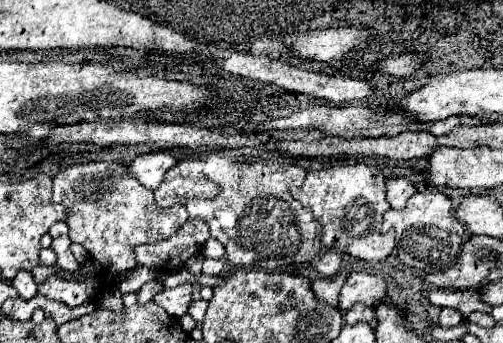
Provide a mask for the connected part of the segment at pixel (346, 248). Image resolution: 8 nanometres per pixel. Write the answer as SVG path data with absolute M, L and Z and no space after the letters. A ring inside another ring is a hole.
M339 165L319 171L309 171L301 187L291 187L297 199L323 227L321 243L339 253L363 261L381 261L395 247L395 235L381 233L381 217L389 209L385 201L385 175L373 165Z

